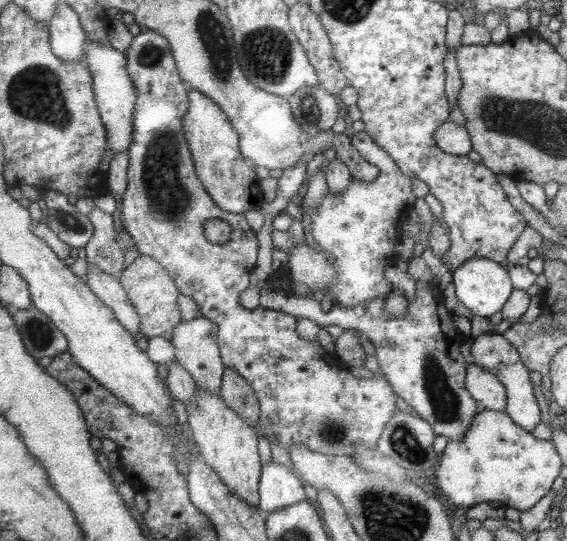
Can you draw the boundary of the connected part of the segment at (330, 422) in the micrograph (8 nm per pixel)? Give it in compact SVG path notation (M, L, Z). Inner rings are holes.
M146 30L144 33L139 33L132 38L129 48L124 51L127 58L127 73L130 76L130 80L134 82L135 86L135 113L134 117L134 132L132 133L131 147L127 149L129 163L126 173L126 187L122 195L121 206L121 220L123 223L124 231L128 233L128 236L132 238L134 247L137 248L138 253L142 255L149 255L153 257L165 270L166 273L174 279L175 285L179 288L179 293L191 297L194 300L197 309L202 317L208 318L210 321L214 321L218 326L218 346L219 353L222 358L223 367L227 367L232 371L238 373L240 378L244 379L244 382L248 384L250 389L256 396L259 412L255 425L257 425L257 431L261 433L269 443L277 444L287 449L289 445L297 443L298 445L307 446L308 449L316 453L322 453L324 455L338 455L338 456L350 456L355 450L355 445L366 445L368 449L376 449L379 441L379 436L382 435L383 429L388 420L394 416L396 410L394 406L395 392L392 387L388 386L387 379L384 379L383 374L377 371L372 372L371 379L362 379L350 375L348 369L343 369L338 357L334 354L326 352L322 346L318 343L318 340L308 341L307 339L300 338L298 331L295 329L295 323L297 318L291 314L284 313L280 310L264 309L256 307L254 309L245 309L238 305L238 295L248 287L248 274L255 267L256 251L258 250L258 244L255 237L255 232L250 229L248 223L244 219L243 214L228 213L227 210L220 209L219 206L212 201L211 194L203 188L203 185L198 181L190 157L190 150L184 139L184 133L181 132L182 117L188 110L188 88L182 78L179 76L179 70L175 66L174 54L172 54L171 48L168 45L167 38L162 37L154 30ZM220 219L225 221L230 226L229 241L226 241L224 245L215 245L214 243L207 241L206 231L203 229L203 225L208 220Z

